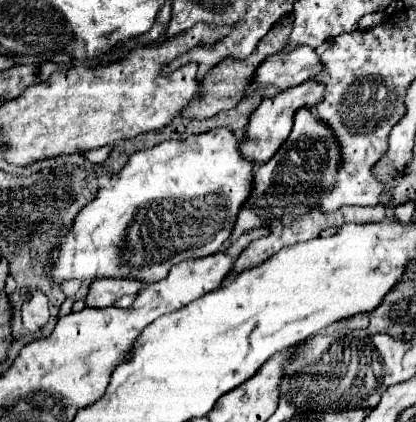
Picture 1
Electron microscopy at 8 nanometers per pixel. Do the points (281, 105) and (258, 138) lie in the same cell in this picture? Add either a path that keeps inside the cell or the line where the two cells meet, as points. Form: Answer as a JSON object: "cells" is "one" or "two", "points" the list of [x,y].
{"cells":"one","points":[[267,120]]}

